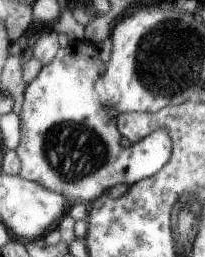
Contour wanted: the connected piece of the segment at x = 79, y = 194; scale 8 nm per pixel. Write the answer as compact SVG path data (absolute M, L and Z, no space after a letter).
M85 39L73 41L69 46L60 48L53 60L41 68L37 78L27 85L19 114L21 137L16 154L18 160L21 160L21 170L18 176L51 192L57 192L69 200L88 203L117 184L128 184L131 187L157 174L169 162L172 141L167 130L163 128L147 134L137 144L129 147L120 144L122 135L116 122L119 112L113 108L105 108L93 88L97 78L105 72L105 66L94 44Z

